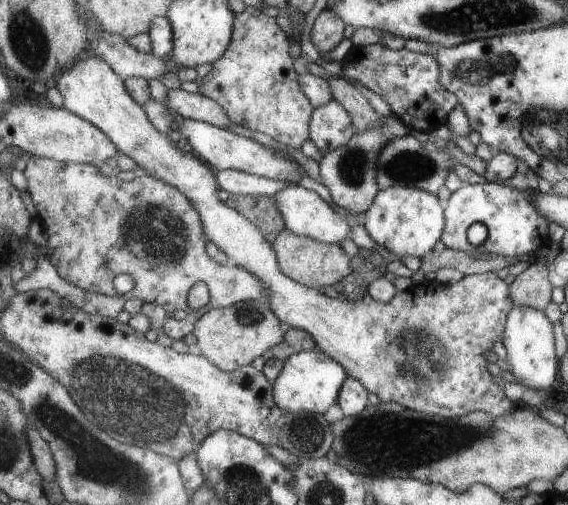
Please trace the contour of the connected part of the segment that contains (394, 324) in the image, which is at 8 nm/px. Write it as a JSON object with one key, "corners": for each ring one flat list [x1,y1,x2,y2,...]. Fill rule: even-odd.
{"corners":[[89,47,84,58,55,76,54,82,64,99,64,108,103,130,117,144,121,153,130,157,143,173,171,182,175,188,187,194,201,214,208,241,225,253,230,263,251,270,257,278,263,280,269,290,269,304,281,318,281,322,286,327,309,332,315,338,318,348,331,358,339,360,349,372,349,377,359,380,369,393,381,396,381,400,385,402,397,402,424,415,447,419,461,418,473,412,487,412,499,417,519,405,511,402,501,385,493,380,487,360,487,352,493,351,495,342,504,340,507,320,515,308,513,299,510,298,510,285,503,278,495,273,465,275,450,286,435,280,424,280,407,291,397,292,395,298,387,303,378,302,370,295,361,300,340,300,336,296,323,294,319,289,304,286,282,272,275,245,267,242,259,226,241,214,239,208,230,207,219,200,220,185,216,170,193,154,193,151,179,150,177,144,169,140,169,136,157,130,144,105,136,102,127,90,126,79,117,74,107,60,95,54,95,50]]}

